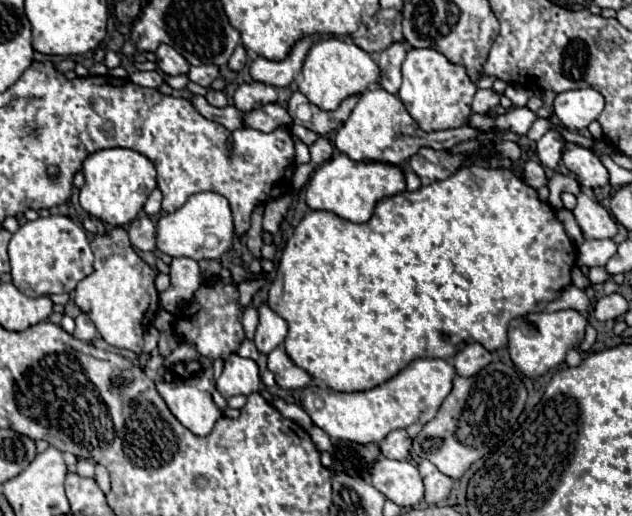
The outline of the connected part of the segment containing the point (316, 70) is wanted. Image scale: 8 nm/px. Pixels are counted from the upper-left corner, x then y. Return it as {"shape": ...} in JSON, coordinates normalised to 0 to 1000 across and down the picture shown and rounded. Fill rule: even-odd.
{"shape":[[[521,72],[498,83],[489,95],[473,153],[473,176],[505,211],[530,215],[540,203],[540,196],[546,196],[555,184],[581,176],[587,165],[600,161],[600,153],[603,153],[603,134],[581,99],[565,91],[562,83],[552,87],[533,72]]]}

